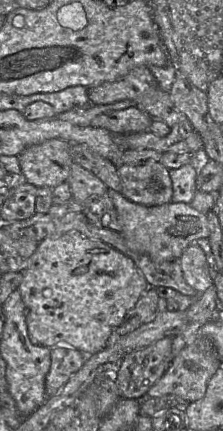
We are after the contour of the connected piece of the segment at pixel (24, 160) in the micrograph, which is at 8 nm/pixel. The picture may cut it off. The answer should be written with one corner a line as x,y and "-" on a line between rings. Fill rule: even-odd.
54,138
31,145
19,155
23,180
39,187
54,188
67,182
71,165
72,143

